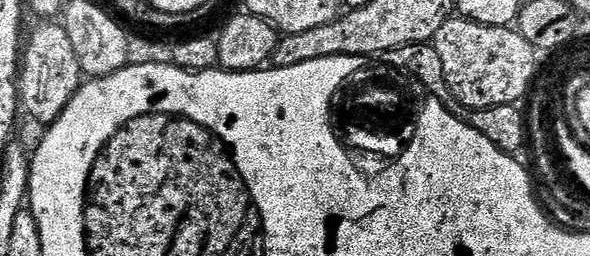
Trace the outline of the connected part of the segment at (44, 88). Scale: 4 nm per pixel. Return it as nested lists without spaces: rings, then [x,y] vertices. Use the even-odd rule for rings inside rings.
[[[40,22],[40,25],[32,32],[32,37],[27,37],[26,47],[22,52],[22,63],[18,77],[20,85],[20,102],[25,113],[29,112],[36,120],[41,120],[44,126],[50,126],[66,110],[66,106],[74,98],[74,94],[80,89],[82,73],[78,54],[74,54],[74,46],[66,34],[63,23]]]

